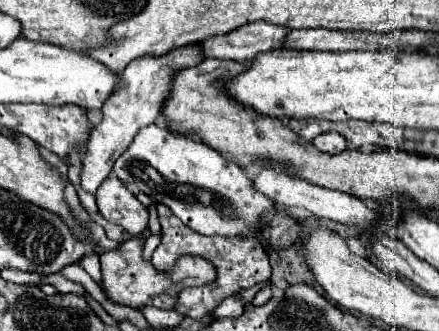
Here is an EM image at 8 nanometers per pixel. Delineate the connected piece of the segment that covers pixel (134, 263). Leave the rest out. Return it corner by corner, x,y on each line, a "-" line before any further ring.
130,238
122,242
118,250
102,252
100,254
100,266
102,266
102,290
110,302
130,306
130,308
144,308
144,306
156,306
162,310
172,310
178,298
178,292
186,286
200,286
206,282
212,282
216,278
214,266
210,262
196,258
196,256
182,256
178,260
178,266
170,272
158,272
152,262
146,262
142,258
142,238

